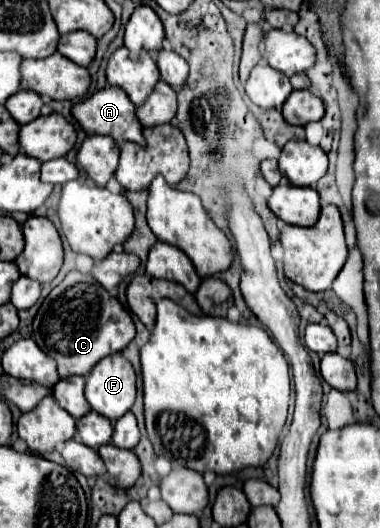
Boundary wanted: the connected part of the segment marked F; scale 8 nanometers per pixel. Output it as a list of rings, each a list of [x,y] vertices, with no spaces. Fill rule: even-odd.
[[[121,353],[101,359],[87,375],[85,385],[87,401],[97,413],[111,421],[117,421],[133,407],[135,395],[137,395],[135,369]]]

